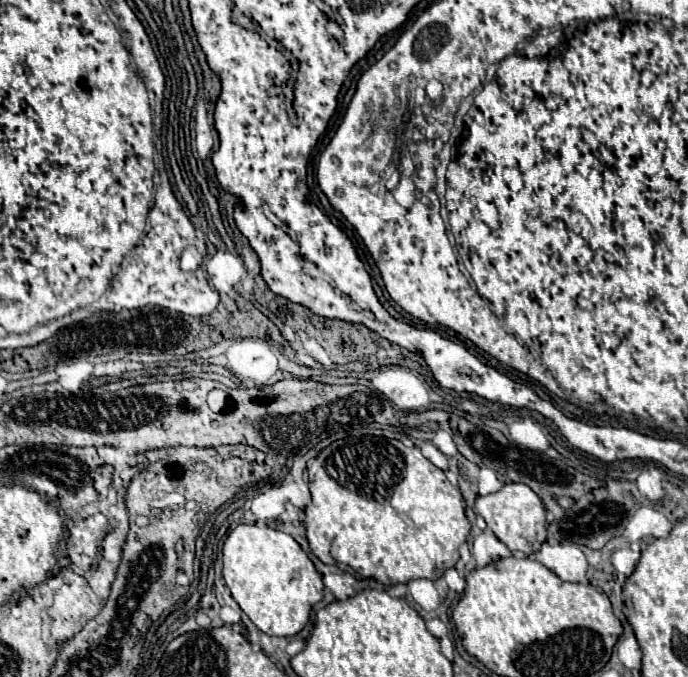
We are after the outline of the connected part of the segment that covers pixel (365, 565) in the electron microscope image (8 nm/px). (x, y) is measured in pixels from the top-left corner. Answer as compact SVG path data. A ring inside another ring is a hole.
M346 437L334 441L308 461L312 507L306 507L306 537L312 555L326 565L350 567L362 577L372 577L384 585L408 583L412 579L436 581L460 559L460 545L470 533L470 521L464 513L466 501L458 485L450 483L446 473L432 465L418 447L406 447L402 441L386 437Z

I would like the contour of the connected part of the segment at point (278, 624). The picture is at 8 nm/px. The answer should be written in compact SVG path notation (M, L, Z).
M238 525L224 543L222 563L222 575L234 601L266 635L292 637L300 633L312 607L324 597L322 575L310 557L290 535L268 525Z

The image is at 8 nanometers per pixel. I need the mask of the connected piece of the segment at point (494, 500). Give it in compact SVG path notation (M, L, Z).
M506 483L498 493L476 497L474 511L484 517L486 525L510 551L532 555L546 541L546 509L540 497L528 485Z

